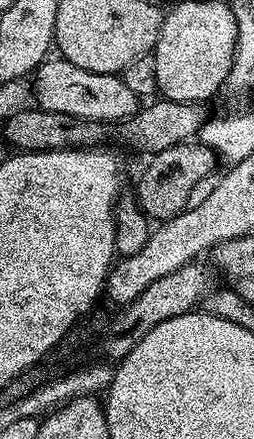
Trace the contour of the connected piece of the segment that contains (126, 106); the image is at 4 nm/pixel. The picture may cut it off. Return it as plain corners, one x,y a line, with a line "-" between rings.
48,58
40,63
33,75
33,99
42,110
69,113
73,117
102,123
122,121
139,112
139,95
131,92
119,75
89,73
85,69
77,69
65,58
54,58

